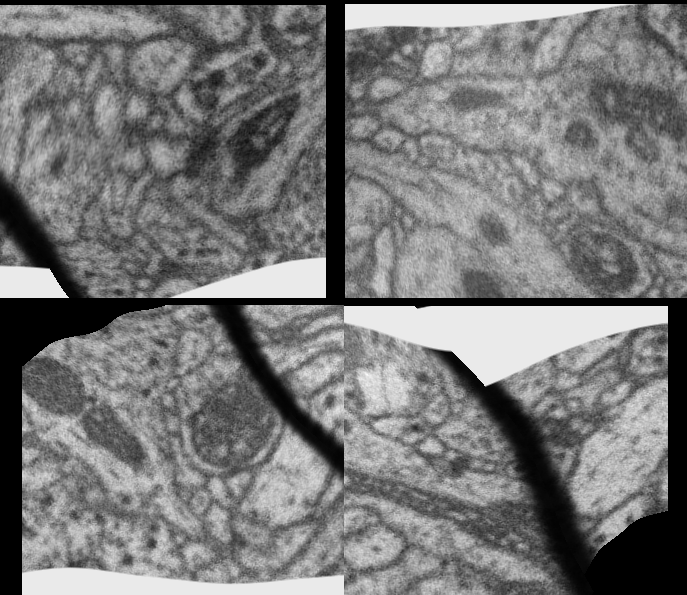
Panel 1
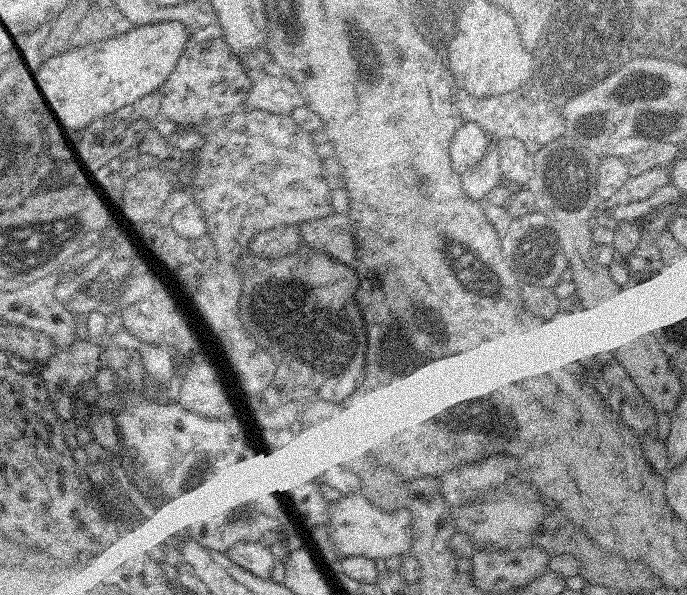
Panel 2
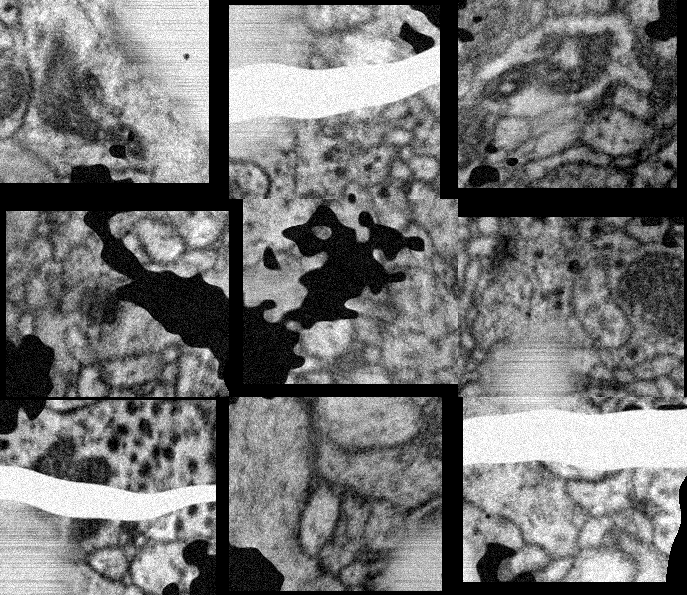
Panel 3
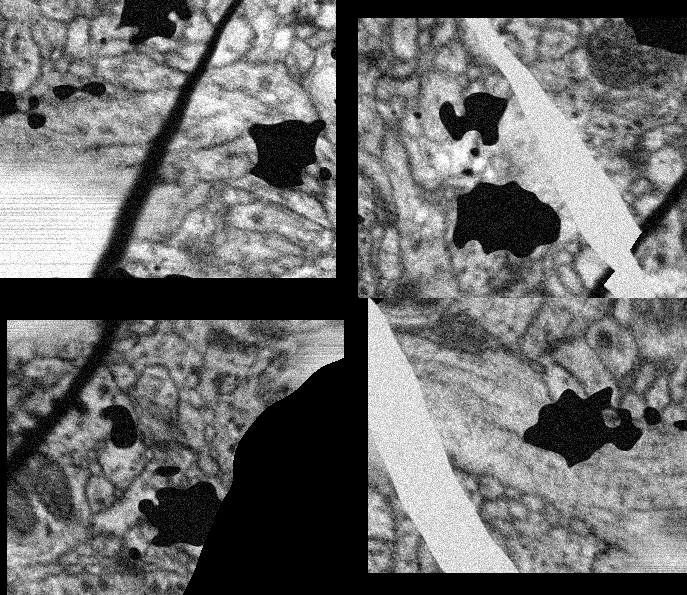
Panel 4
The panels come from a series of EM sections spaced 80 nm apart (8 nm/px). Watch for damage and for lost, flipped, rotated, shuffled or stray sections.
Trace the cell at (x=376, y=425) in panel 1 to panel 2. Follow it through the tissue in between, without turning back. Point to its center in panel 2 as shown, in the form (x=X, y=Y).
(x=333, y=234)

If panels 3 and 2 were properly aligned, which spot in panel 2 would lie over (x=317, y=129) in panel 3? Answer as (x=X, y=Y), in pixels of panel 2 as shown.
(x=449, y=562)

